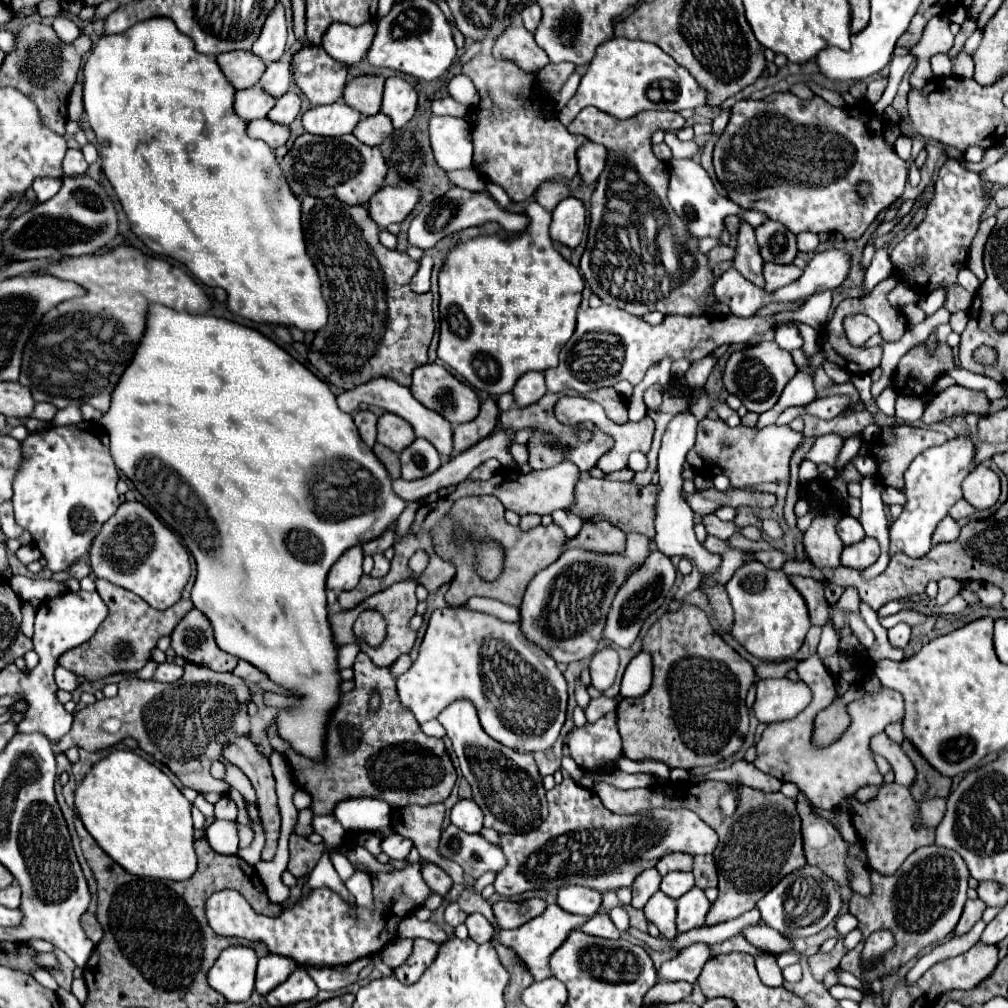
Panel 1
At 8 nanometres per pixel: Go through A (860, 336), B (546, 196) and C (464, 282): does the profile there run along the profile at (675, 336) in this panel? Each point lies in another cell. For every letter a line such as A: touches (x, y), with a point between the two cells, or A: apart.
A: apart
B: apart
C: touches (564, 344)

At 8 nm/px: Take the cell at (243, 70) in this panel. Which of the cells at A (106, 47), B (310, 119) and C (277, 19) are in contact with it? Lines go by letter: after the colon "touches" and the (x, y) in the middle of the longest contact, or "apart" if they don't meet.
A: touches (224, 75)
B: apart
C: touches (258, 57)

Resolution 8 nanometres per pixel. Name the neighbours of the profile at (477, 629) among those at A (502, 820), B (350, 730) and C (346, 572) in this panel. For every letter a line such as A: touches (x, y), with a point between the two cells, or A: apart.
A: touches (482, 726)
B: touches (403, 705)
C: apart

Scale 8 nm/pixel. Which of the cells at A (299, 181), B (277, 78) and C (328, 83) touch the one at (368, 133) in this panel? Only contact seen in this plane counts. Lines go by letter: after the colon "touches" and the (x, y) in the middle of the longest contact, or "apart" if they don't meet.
A: touches (362, 141)
B: apart
C: apart

